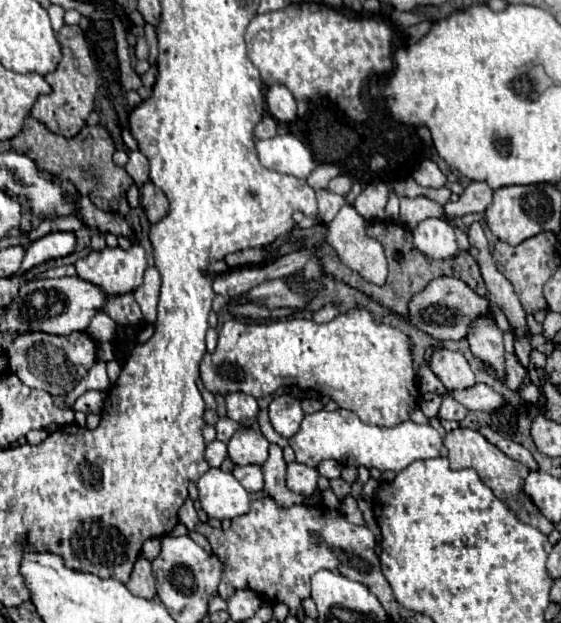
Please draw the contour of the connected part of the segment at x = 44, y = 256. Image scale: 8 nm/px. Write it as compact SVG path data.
M72 232L46 234L44 238L30 244L30 248L26 250L26 256L24 256L24 262L22 262L22 268L20 268L18 276L22 276L32 266L36 266L40 262L46 262L50 258L68 256L74 248L76 248L76 236Z

